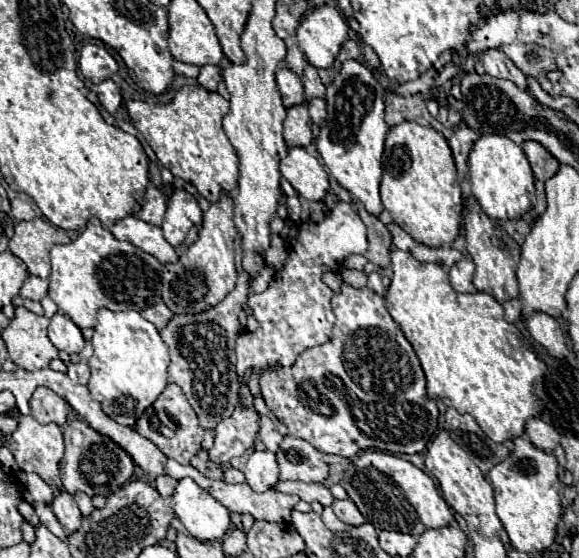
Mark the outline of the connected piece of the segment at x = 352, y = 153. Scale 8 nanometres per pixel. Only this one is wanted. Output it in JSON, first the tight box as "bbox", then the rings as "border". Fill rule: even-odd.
{"bbox":[315,59,389,215],"border":[[[349,59],[327,85],[325,101],[327,119],[315,139],[319,157],[339,185],[355,195],[371,215],[377,215],[383,209],[379,199],[379,181],[383,145],[389,131],[389,125],[385,123],[385,87],[365,63]]]}

